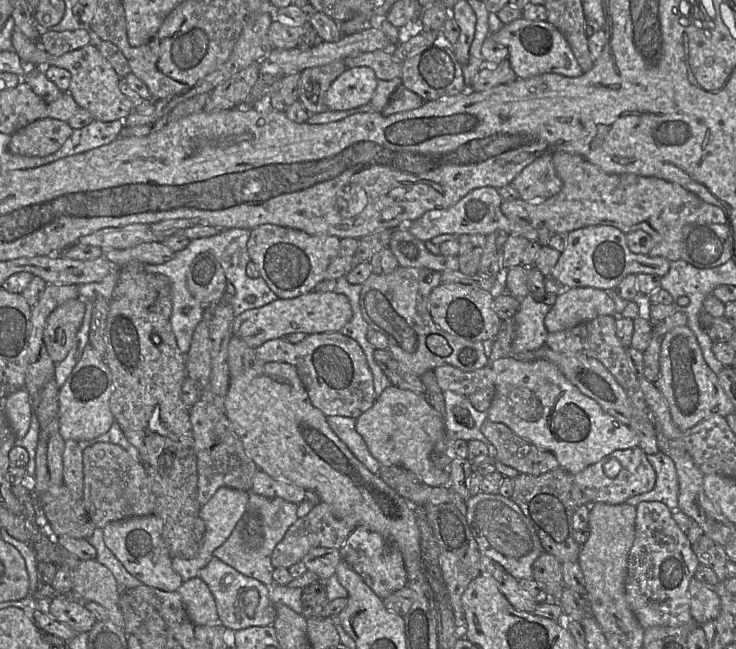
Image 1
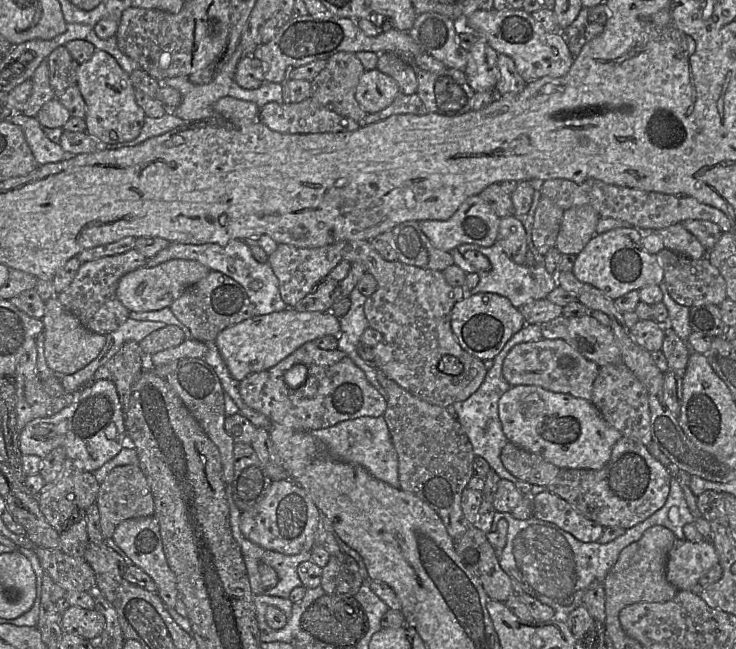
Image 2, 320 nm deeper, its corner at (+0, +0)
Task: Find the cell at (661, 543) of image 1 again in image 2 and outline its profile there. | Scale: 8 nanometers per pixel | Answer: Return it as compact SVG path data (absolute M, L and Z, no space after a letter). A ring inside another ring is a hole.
M679 540L670 549L666 561L666 579L678 591L690 591L700 577L719 563L712 542Z

